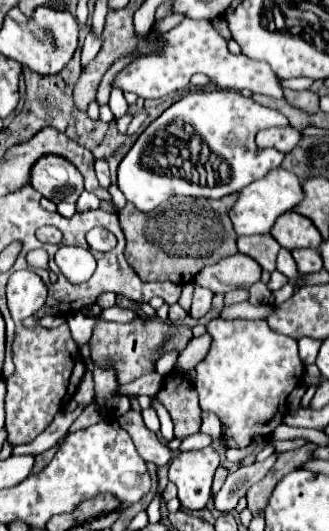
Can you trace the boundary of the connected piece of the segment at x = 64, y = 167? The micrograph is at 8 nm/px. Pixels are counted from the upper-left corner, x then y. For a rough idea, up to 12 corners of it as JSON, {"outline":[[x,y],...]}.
{"outline":[[60,156],[32,166],[30,186],[44,198],[76,202],[78,168]]}

